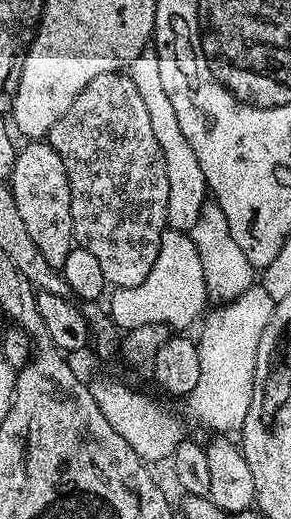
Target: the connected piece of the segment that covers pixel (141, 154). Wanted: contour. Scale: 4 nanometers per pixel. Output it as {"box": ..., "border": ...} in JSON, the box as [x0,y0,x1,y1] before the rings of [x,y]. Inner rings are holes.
{"box":[48,73,168,288],"border":[[[100,73],[100,77],[88,81],[76,101],[72,101],[68,113],[52,125],[48,141],[52,149],[60,153],[68,173],[75,244],[96,256],[111,288],[140,285],[140,281],[152,273],[162,234],[168,229],[168,169],[164,169],[164,153],[160,153],[160,144],[152,133],[148,109],[129,74]]]}

